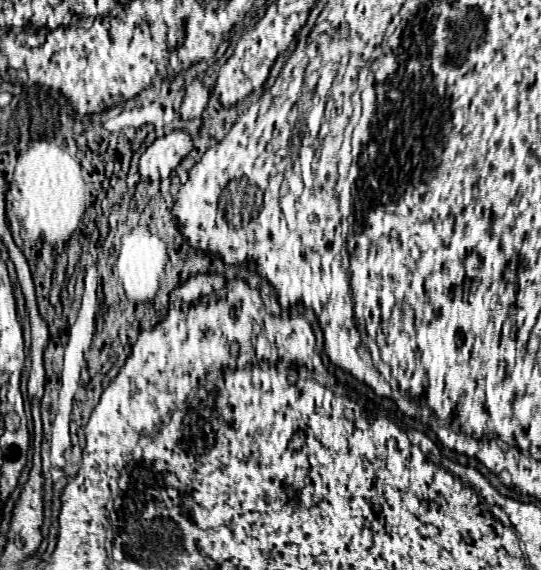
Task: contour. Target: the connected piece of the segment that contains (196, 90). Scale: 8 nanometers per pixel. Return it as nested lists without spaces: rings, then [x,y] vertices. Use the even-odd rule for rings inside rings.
[[[194,79],[186,87],[186,95],[184,95],[184,101],[182,101],[182,107],[180,107],[182,119],[196,119],[196,117],[200,117],[204,107],[206,107],[206,103],[208,103],[208,97],[210,97],[208,87],[200,79]]]

